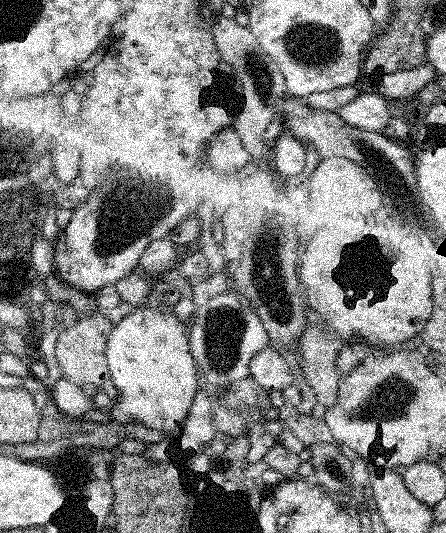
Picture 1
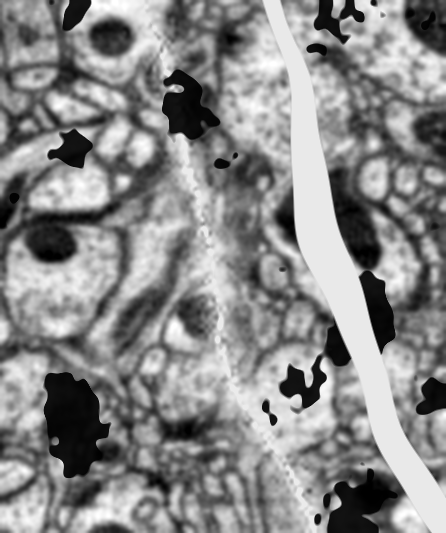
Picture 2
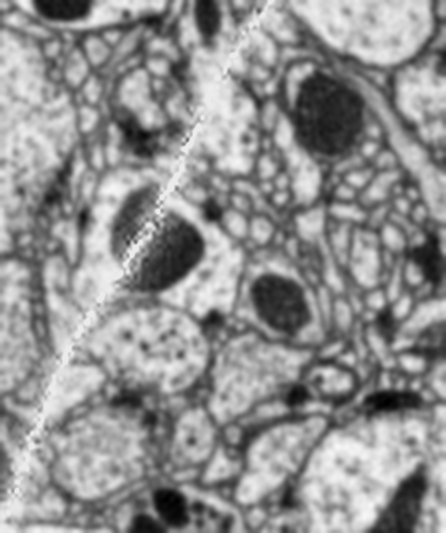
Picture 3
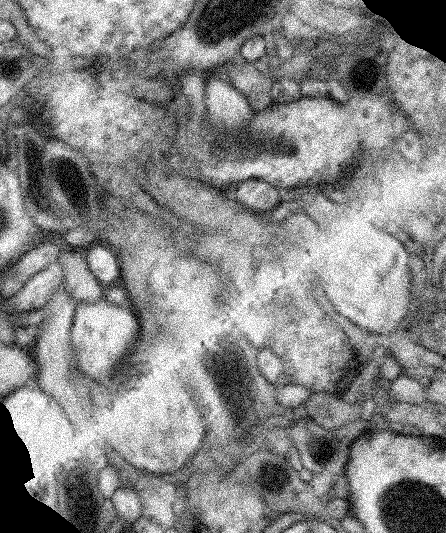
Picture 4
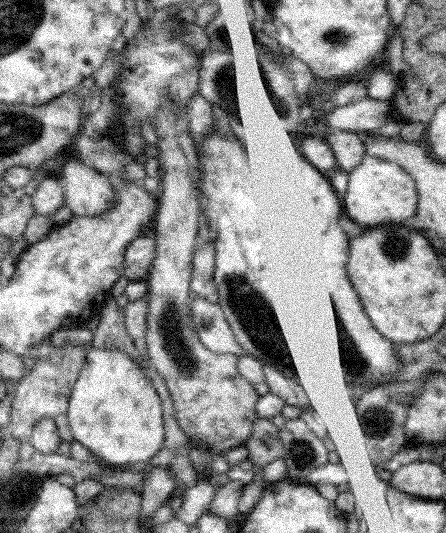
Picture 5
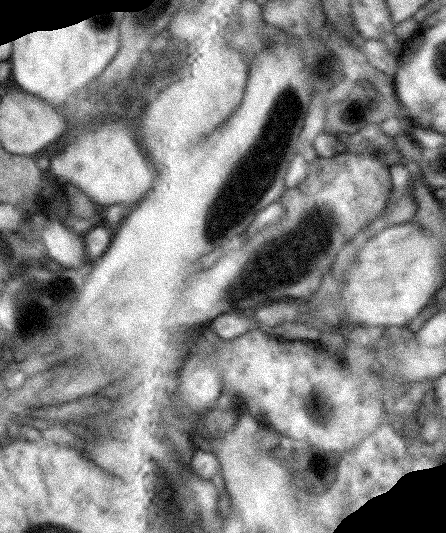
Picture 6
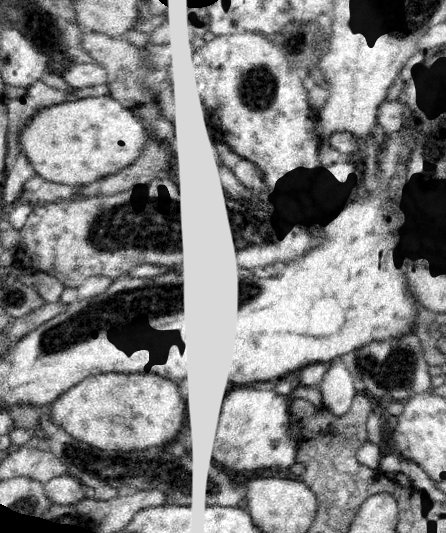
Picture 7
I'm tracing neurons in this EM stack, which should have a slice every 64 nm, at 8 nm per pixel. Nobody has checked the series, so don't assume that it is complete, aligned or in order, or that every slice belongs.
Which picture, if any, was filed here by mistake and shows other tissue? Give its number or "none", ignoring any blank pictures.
3

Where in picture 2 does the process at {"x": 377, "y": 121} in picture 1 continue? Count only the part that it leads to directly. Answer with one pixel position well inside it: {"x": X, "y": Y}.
{"x": 66, "y": 110}

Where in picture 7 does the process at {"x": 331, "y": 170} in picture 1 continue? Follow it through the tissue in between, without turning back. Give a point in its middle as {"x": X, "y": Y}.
{"x": 252, "y": 433}

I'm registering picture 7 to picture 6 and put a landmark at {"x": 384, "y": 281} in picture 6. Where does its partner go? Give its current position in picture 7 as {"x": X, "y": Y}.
{"x": 99, "y": 145}

